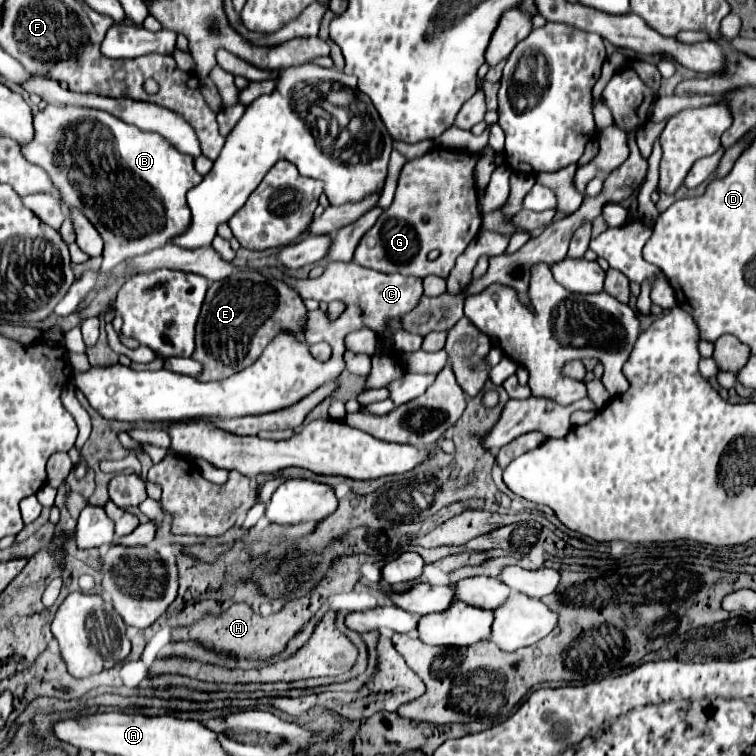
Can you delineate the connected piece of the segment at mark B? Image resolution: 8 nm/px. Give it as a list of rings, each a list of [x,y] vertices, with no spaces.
[[[48,105],[36,113],[34,139],[20,145],[20,151],[30,163],[42,167],[52,185],[58,189],[64,207],[82,211],[98,229],[104,241],[104,263],[98,279],[106,279],[110,271],[128,257],[144,255],[152,249],[164,247],[174,237],[182,235],[190,227],[190,209],[186,193],[202,181],[202,175],[194,169],[194,157],[174,151],[158,133],[140,131],[134,125],[122,123],[118,117],[88,109],[88,107],[54,107]]]

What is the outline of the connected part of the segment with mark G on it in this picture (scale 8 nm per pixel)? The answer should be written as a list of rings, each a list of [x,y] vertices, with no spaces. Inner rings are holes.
[[[446,147],[432,149],[424,157],[408,161],[398,177],[398,187],[392,205],[378,217],[376,225],[360,239],[354,261],[362,267],[380,271],[414,275],[448,277],[456,257],[480,233],[482,213],[478,211],[474,167],[478,153],[452,151]],[[438,249],[440,255],[430,261],[428,253]]]

